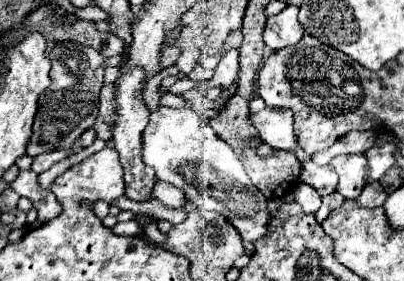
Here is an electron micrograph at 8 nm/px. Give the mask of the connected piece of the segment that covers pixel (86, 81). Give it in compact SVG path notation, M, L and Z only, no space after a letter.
M75 41L47 43L47 57L51 61L51 85L39 97L39 111L33 123L33 137L27 155L35 157L53 149L67 149L85 129L93 125L99 115L99 91L103 83L103 61L91 47L81 47Z

